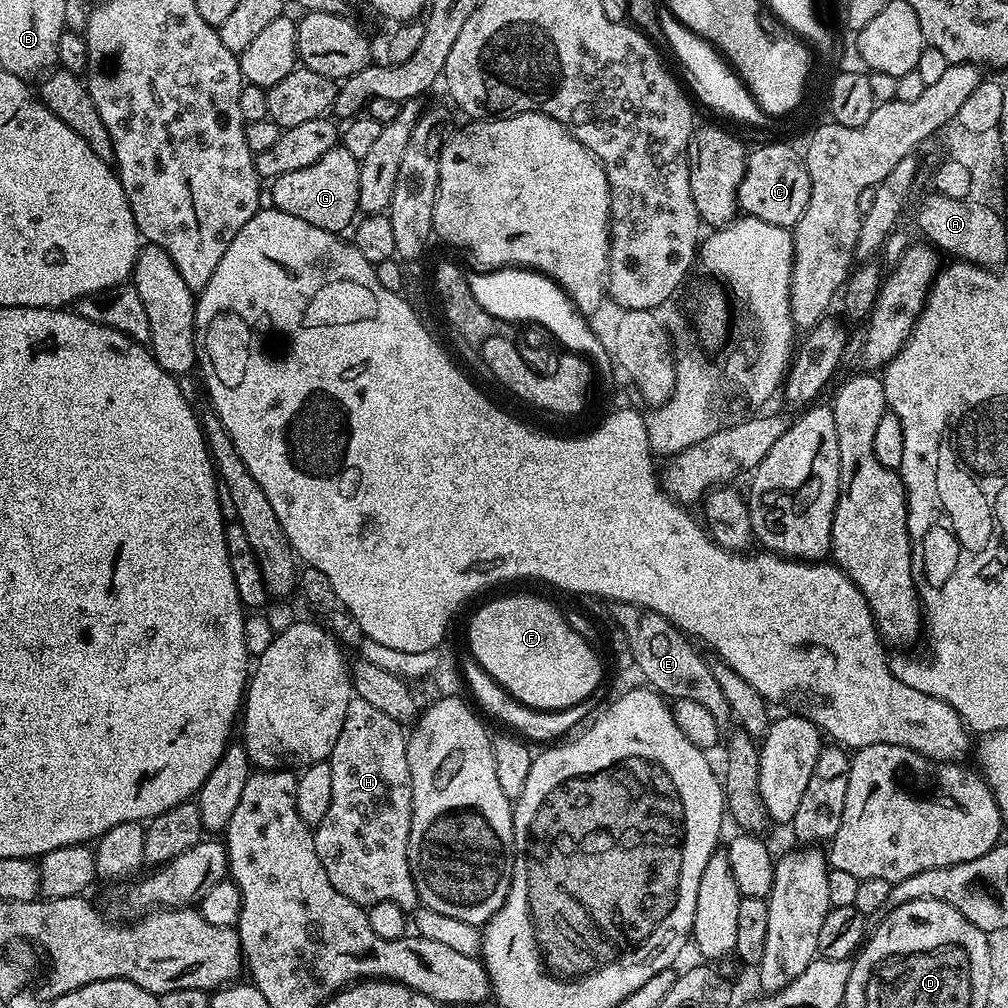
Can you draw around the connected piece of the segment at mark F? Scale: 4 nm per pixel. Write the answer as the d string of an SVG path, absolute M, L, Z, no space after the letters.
M500 596L497 600L492 600L489 604L484 604L472 616L472 621L468 624L468 649L467 651L482 666L482 670L486 670L486 674L490 674L490 678L494 678L512 697L518 702L522 702L531 708L540 708L544 712L550 710L558 710L559 708L569 708L575 704L580 704L583 700L589 699L593 694L592 691L600 684L600 679L604 676L604 668L600 665L600 656L596 653L597 649L593 645L586 642L586 638L582 638L582 634L578 634L570 626L567 615L562 611L559 612L554 605L548 600L543 600L540 596Z

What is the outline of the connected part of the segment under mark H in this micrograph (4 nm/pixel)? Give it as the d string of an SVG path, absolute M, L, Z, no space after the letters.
M353 698L346 710L346 722L342 722L342 734L338 734L338 742L334 742L334 750L326 761L330 766L332 793L330 794L330 810L326 810L326 818L322 818L322 822L315 825L314 828L316 853L322 862L322 870L326 870L326 878L330 878L334 890L338 890L338 894L346 894L346 898L350 898L355 904L361 906L371 906L378 902L394 902L405 910L412 910L418 904L414 878L408 861L408 839L410 838L410 822L412 821L412 783L410 782L410 766L406 762L407 749L406 732L402 725L394 722L394 718L382 714L382 710L370 706L370 702L362 702Z

